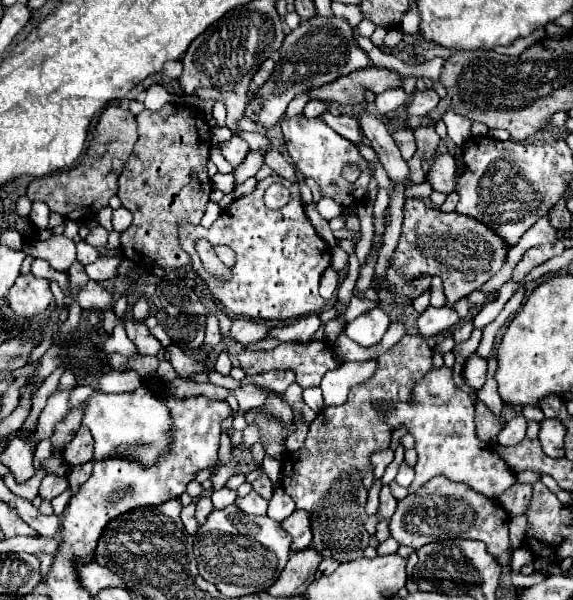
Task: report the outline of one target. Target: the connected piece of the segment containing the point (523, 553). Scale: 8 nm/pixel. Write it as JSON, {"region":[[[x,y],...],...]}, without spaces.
{"region":[[[521,546],[517,548],[512,555],[511,569],[513,574],[520,573],[521,567],[525,564],[533,563],[536,555],[532,555],[530,548]]]}

